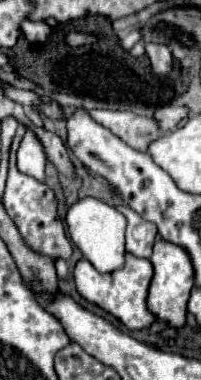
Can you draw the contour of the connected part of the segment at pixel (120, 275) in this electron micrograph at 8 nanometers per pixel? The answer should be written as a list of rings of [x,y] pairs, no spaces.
[[[127,254],[125,266],[115,270],[115,272],[109,272],[109,274],[101,274],[87,260],[79,260],[73,276],[75,276],[77,290],[85,300],[97,304],[99,308],[103,308],[105,312],[115,316],[129,330],[149,328],[157,320],[151,314],[151,310],[147,308],[147,292],[149,292],[149,284],[151,284],[151,278],[153,278],[153,264],[149,260],[133,258],[133,254]]]

